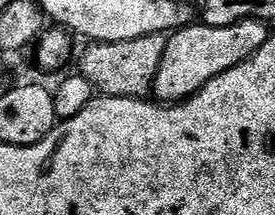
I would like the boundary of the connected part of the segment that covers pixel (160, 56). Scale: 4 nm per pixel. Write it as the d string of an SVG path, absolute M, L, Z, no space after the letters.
M154 33L141 39L121 43L91 43L86 46L79 61L78 72L95 88L96 94L105 97L134 97L143 99L154 90L157 71L165 59L168 34Z

